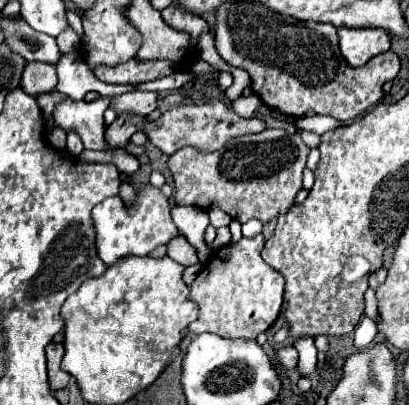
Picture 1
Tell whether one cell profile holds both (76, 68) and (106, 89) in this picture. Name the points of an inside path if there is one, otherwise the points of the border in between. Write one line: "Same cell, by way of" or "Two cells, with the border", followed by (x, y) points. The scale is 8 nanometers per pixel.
Same cell, by way of (89, 83)

